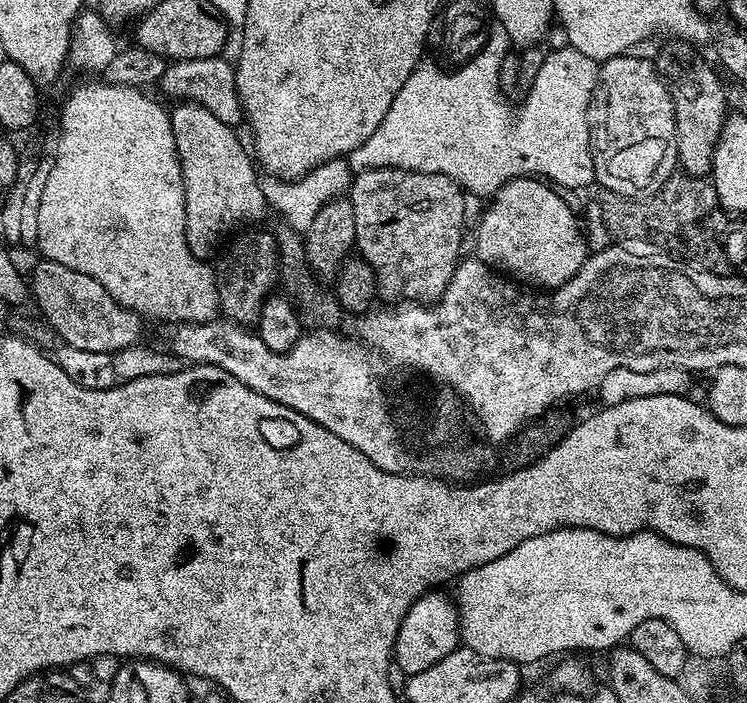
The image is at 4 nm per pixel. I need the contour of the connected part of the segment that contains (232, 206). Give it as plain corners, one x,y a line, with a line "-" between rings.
192,101
177,103
171,109
171,129
174,130
176,153
183,174
184,205
186,206
186,240
190,252
200,260
207,261
216,246
232,231
251,227
265,213
268,207
255,161
251,153
246,152
236,136
236,130
229,124
219,121
205,107

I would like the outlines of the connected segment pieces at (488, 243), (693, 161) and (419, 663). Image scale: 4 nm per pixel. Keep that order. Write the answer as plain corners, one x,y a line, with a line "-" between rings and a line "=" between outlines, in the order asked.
520,176
506,181
487,201
488,209
476,228
478,259
493,270
517,281
525,280
525,285
540,290
555,290
570,282
590,253
577,213
572,213
571,206
559,194
551,183
540,178
=
664,56
658,60
658,68
672,93
672,101
676,107
679,167
691,173
708,176
712,170
712,159
720,131
730,115
728,96
724,93
723,82
720,81
721,73
708,64
691,64
688,60
675,60
672,56
=
433,590
427,592
402,618
402,626
398,630
396,639
396,650
394,653
394,664
397,669
401,668
404,674
430,670
434,662
442,662
446,654
461,647
460,639
460,614
451,595
448,596
444,590

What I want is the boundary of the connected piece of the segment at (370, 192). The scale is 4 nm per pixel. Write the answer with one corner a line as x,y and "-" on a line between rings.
371,168
355,173
350,199
354,206
355,251
376,272
379,295
385,296
388,302
415,302
425,306
439,300
462,259
464,189
442,174
411,172
401,168

